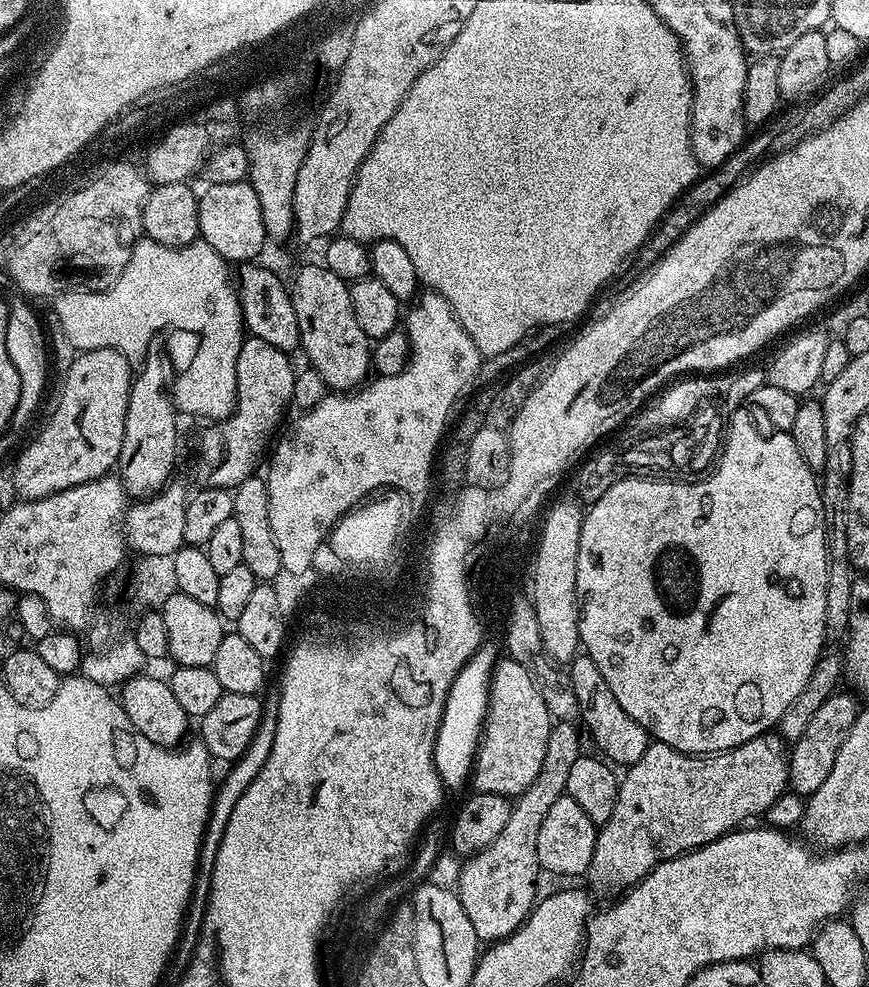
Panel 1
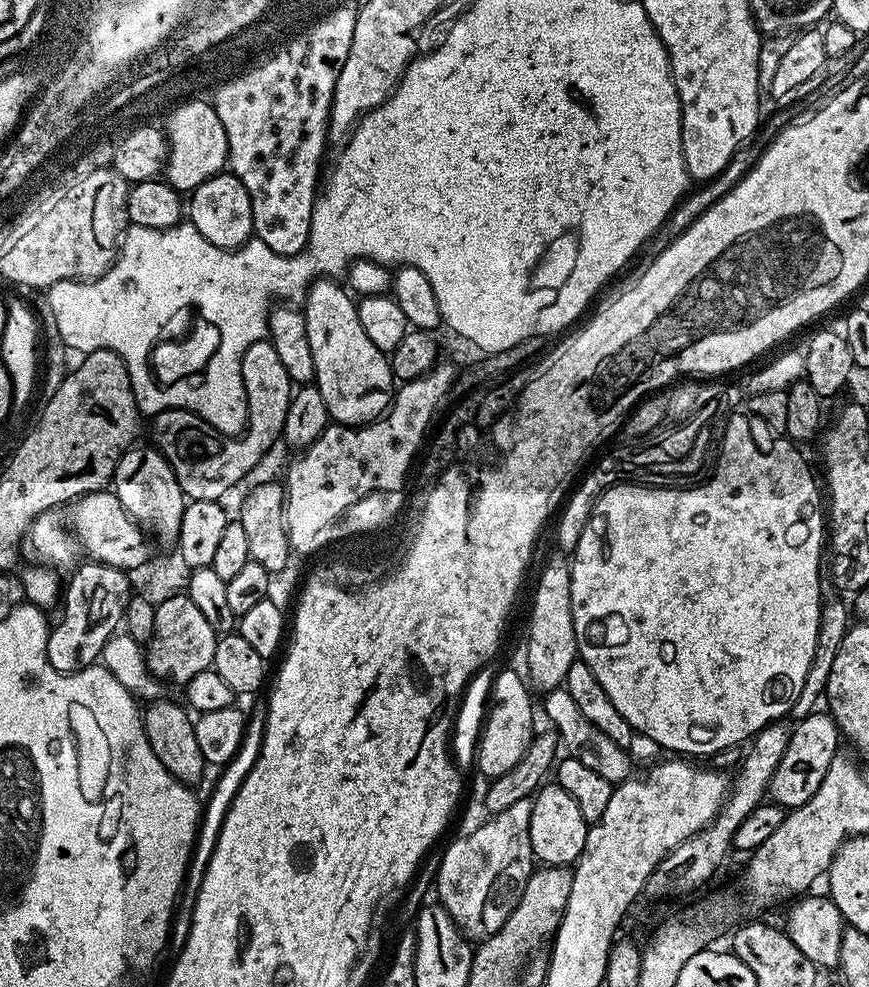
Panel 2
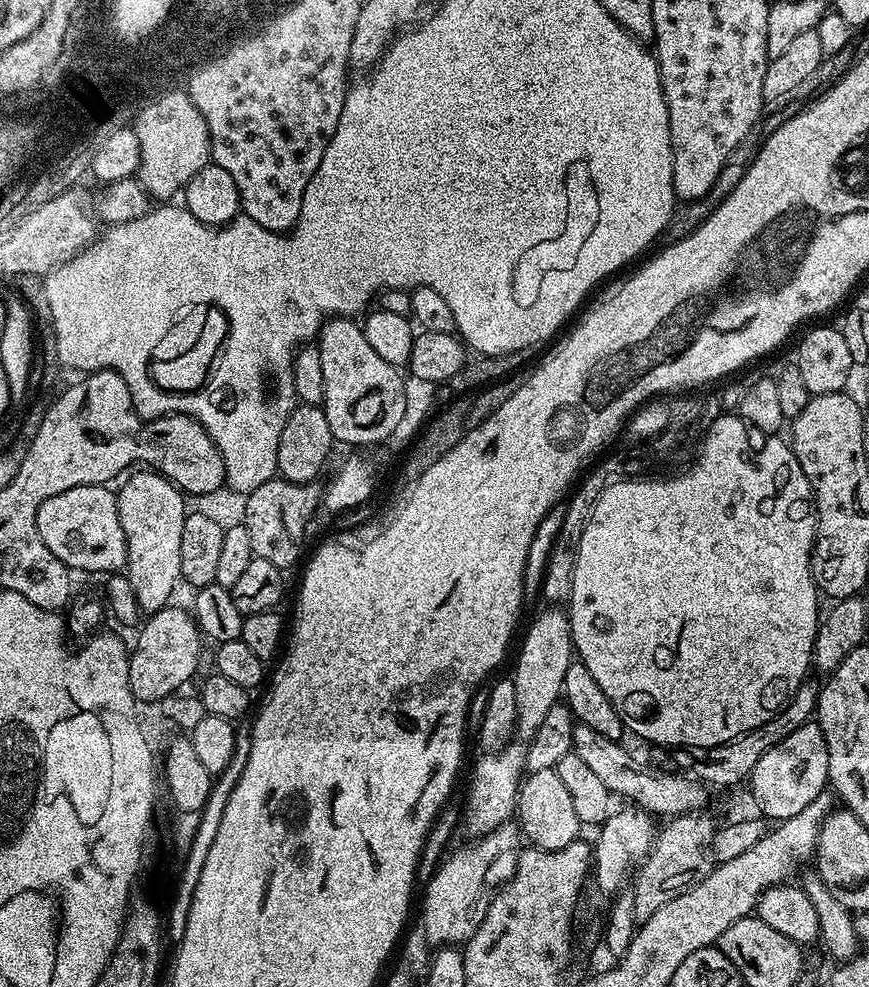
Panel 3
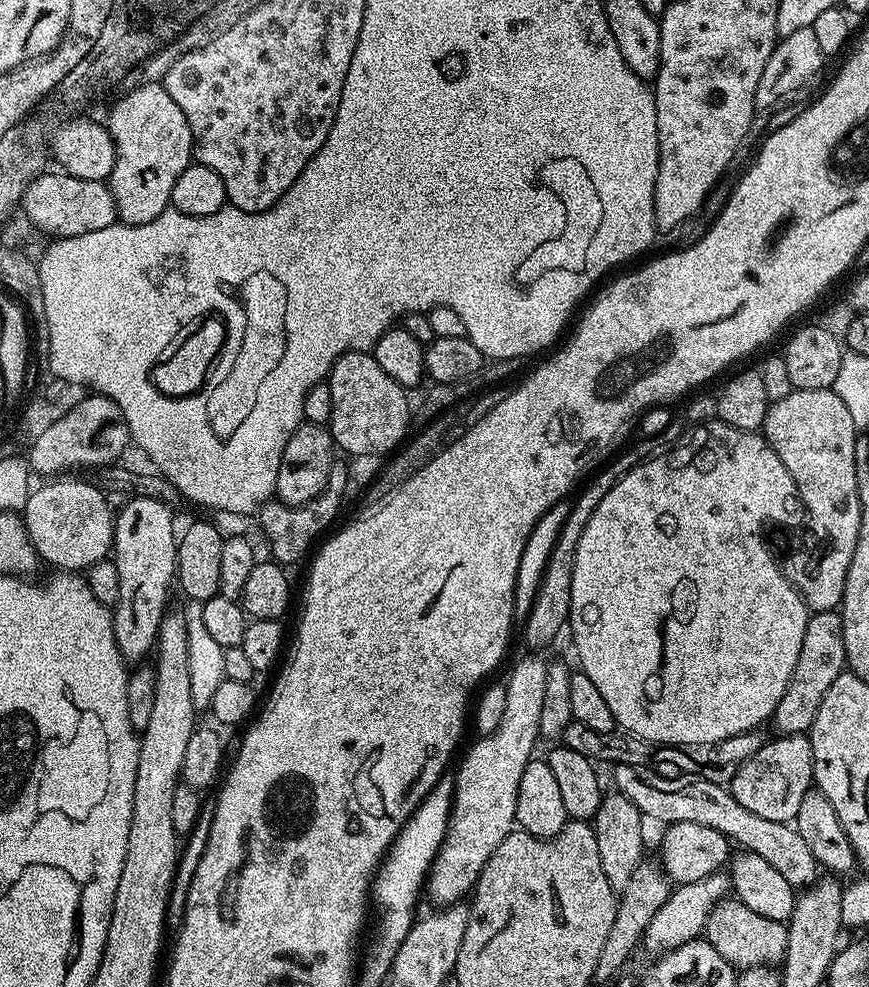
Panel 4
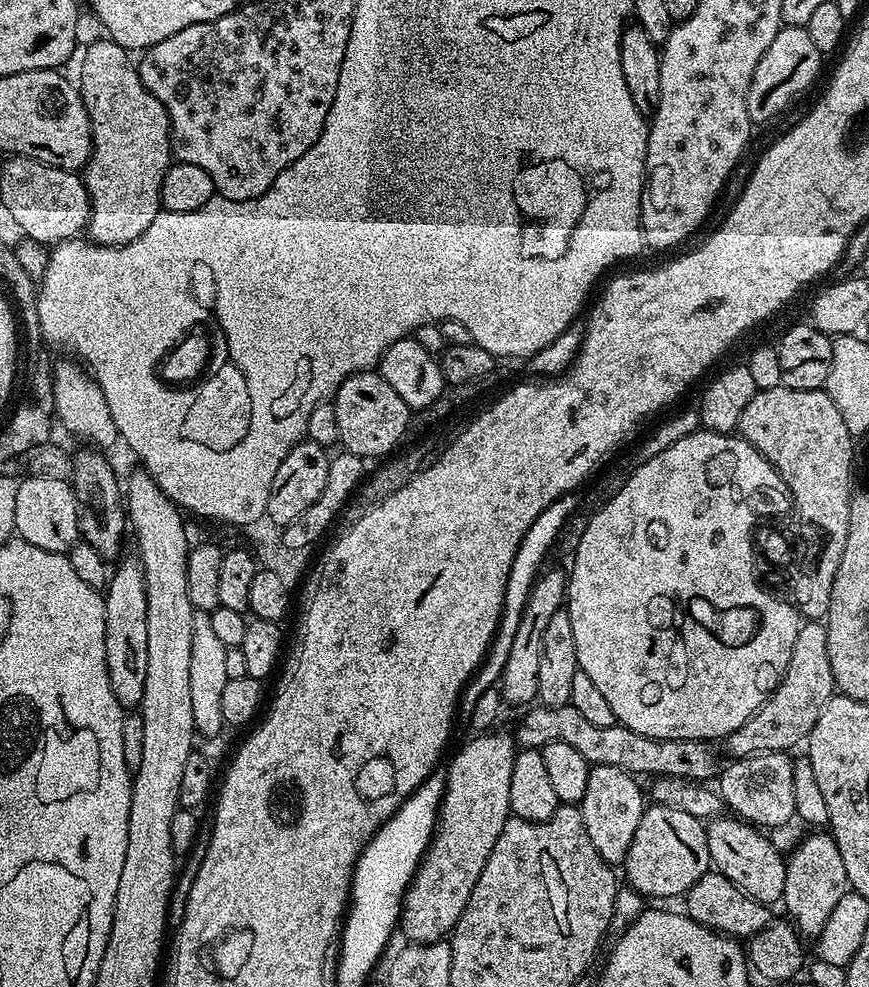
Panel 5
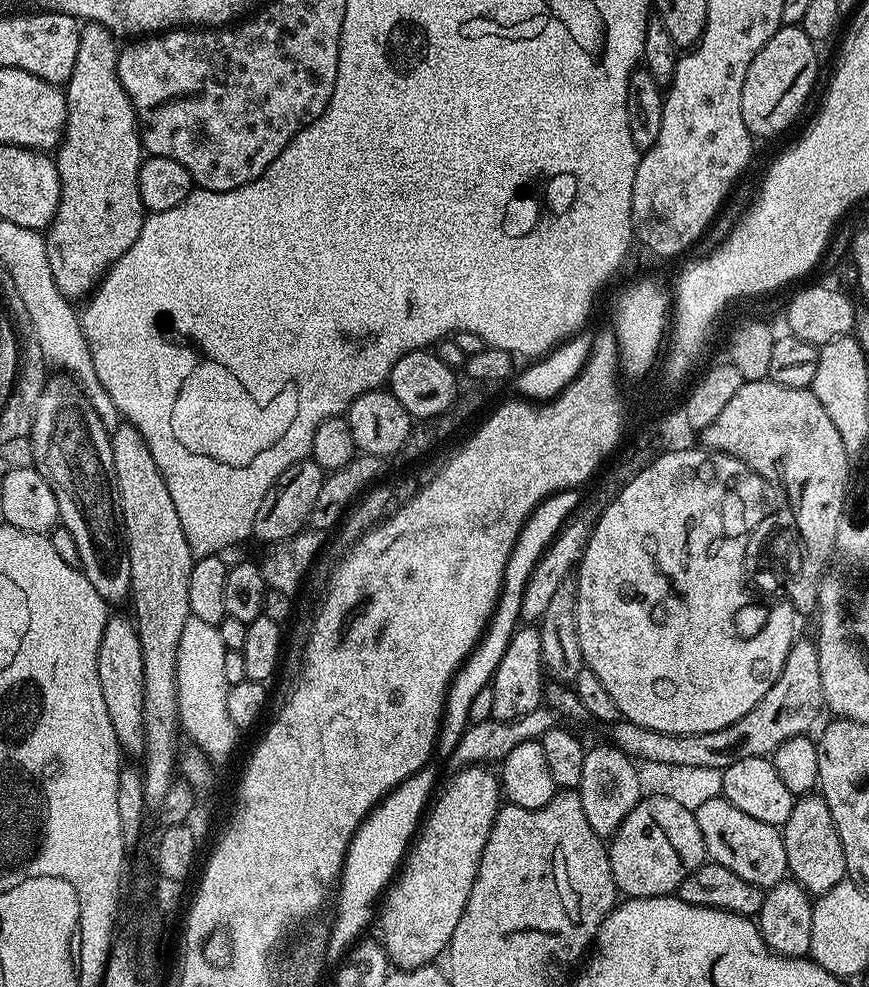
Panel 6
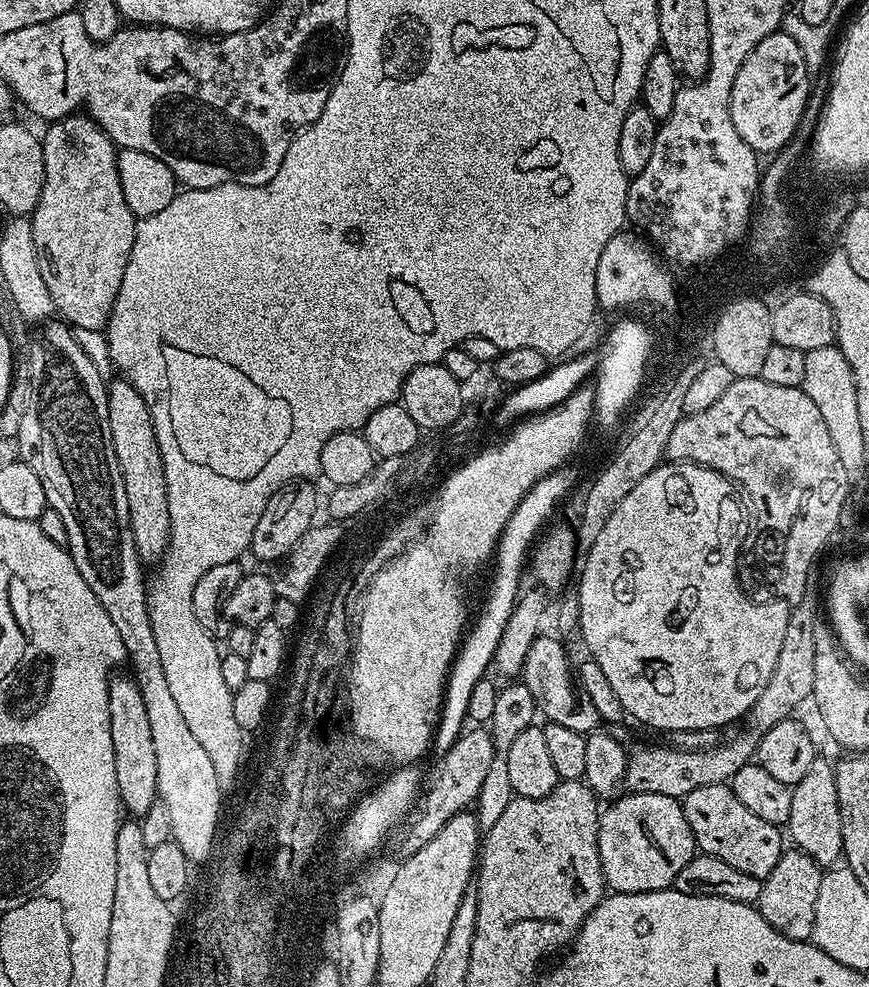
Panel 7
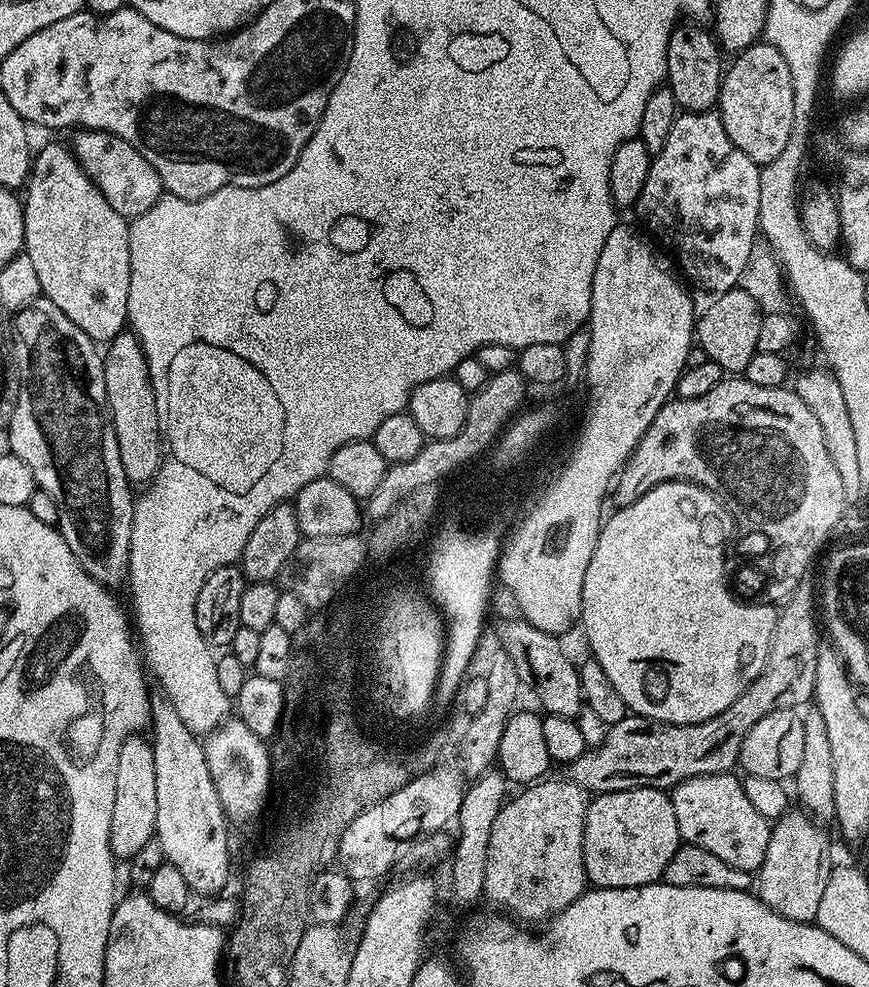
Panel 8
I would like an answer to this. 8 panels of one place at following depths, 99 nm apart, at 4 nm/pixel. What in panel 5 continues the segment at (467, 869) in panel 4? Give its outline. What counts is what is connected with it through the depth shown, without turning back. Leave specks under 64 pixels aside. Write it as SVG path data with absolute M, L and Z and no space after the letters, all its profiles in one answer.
M489 731L487 734L473 735L473 740L446 764L448 787L440 804L439 819L432 836L431 844L412 882L404 895L403 911L400 913L399 931L404 931L409 941L418 944L435 944L443 941L451 933L458 922L462 910L466 910L466 902L482 874L482 866L486 866L486 858L490 858L490 850L494 850L494 842L498 842L498 834L502 834L502 826L506 826L512 811L510 806L510 774L514 774L514 762L518 744L511 735L504 732Z

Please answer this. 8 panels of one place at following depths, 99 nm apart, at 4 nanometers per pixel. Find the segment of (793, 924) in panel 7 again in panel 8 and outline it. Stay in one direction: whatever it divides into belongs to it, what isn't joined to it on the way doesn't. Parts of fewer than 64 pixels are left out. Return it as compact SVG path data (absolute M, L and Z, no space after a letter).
M803 810L785 812L772 824L770 846L766 846L766 858L758 870L760 901L782 918L803 924L815 921L834 867L834 860L828 853L828 836L819 827L823 828Z

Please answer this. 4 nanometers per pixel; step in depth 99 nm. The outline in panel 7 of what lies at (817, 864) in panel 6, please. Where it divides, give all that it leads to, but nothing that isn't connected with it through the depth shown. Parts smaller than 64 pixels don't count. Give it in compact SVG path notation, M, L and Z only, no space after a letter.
M824 754L817 755L817 758L814 762L810 762L810 770L806 770L806 774L802 774L802 778L798 781L797 784L791 785L792 790L792 797L790 798L790 818L788 819L787 825L786 825L786 832L787 835L790 837L792 835L792 840L797 849L799 851L805 852L809 856L809 858L815 862L815 864L821 865L821 866L832 866L837 863L836 859L841 859L842 853L844 851L844 843L842 842L842 814L840 813L840 807L838 806L838 786L836 785L836 770L833 764L833 761L830 759L827 760L826 757L824 757Z

